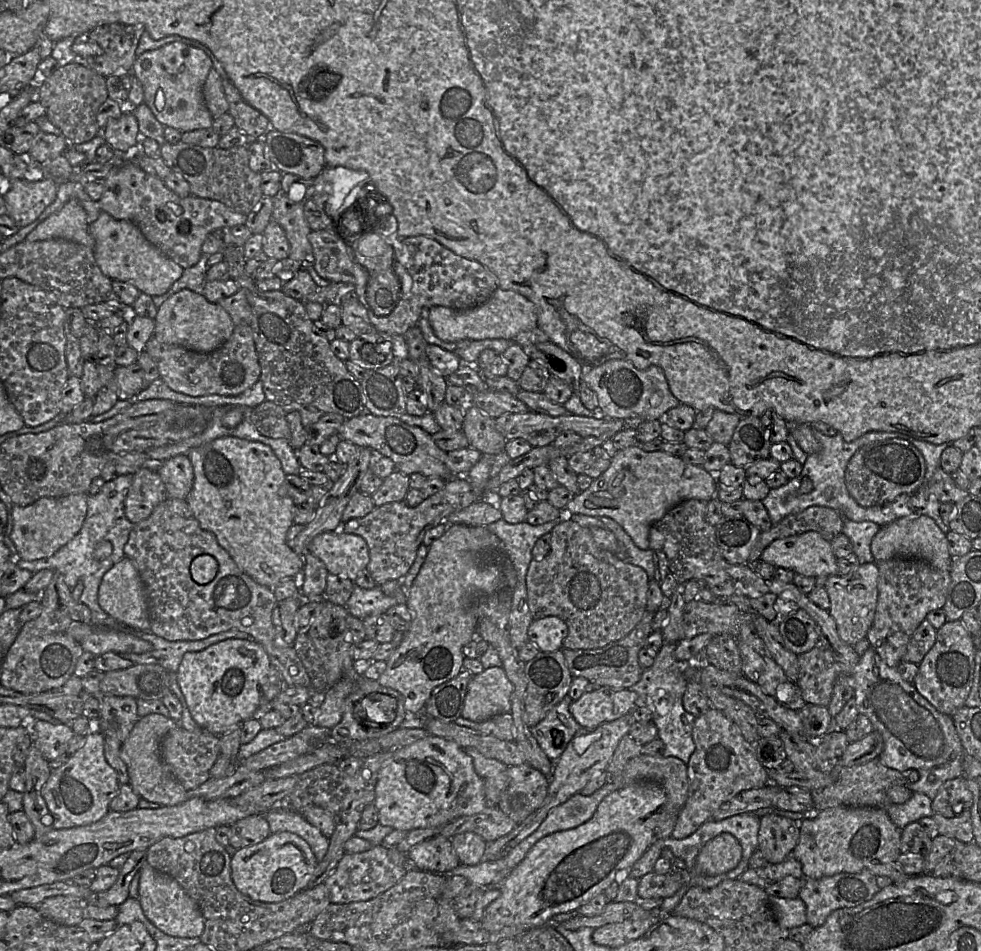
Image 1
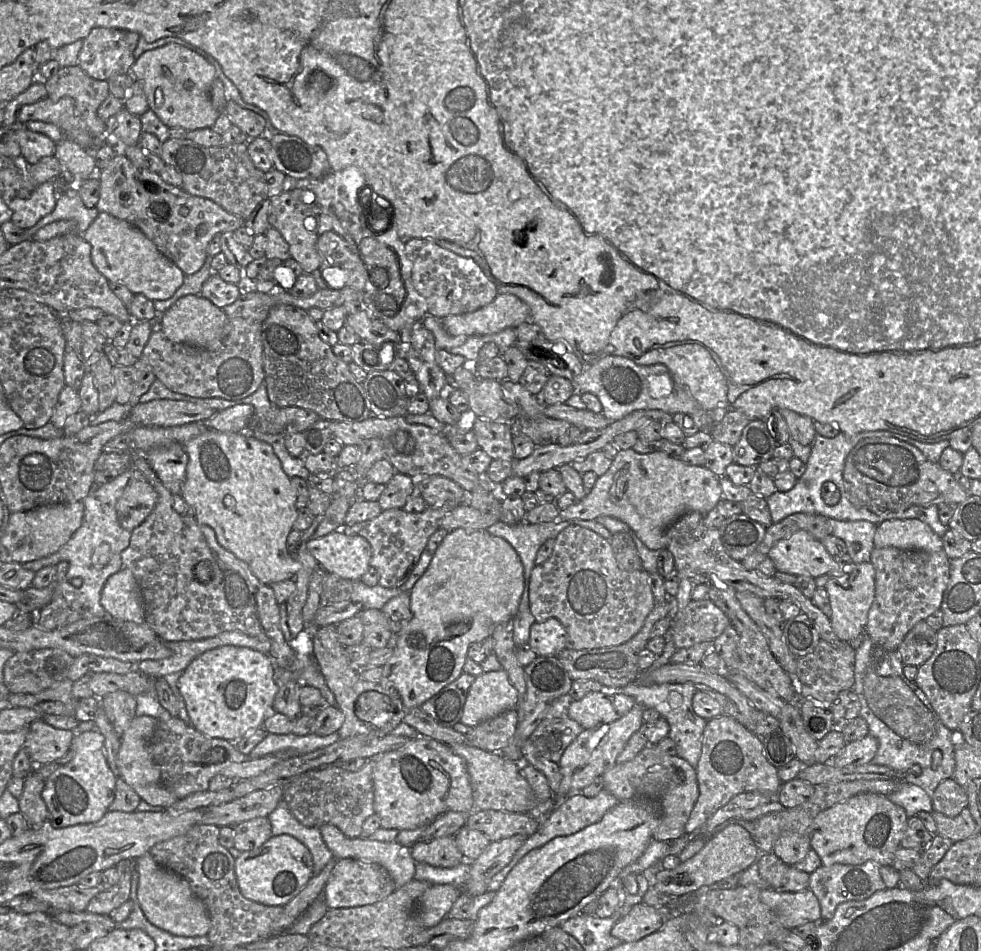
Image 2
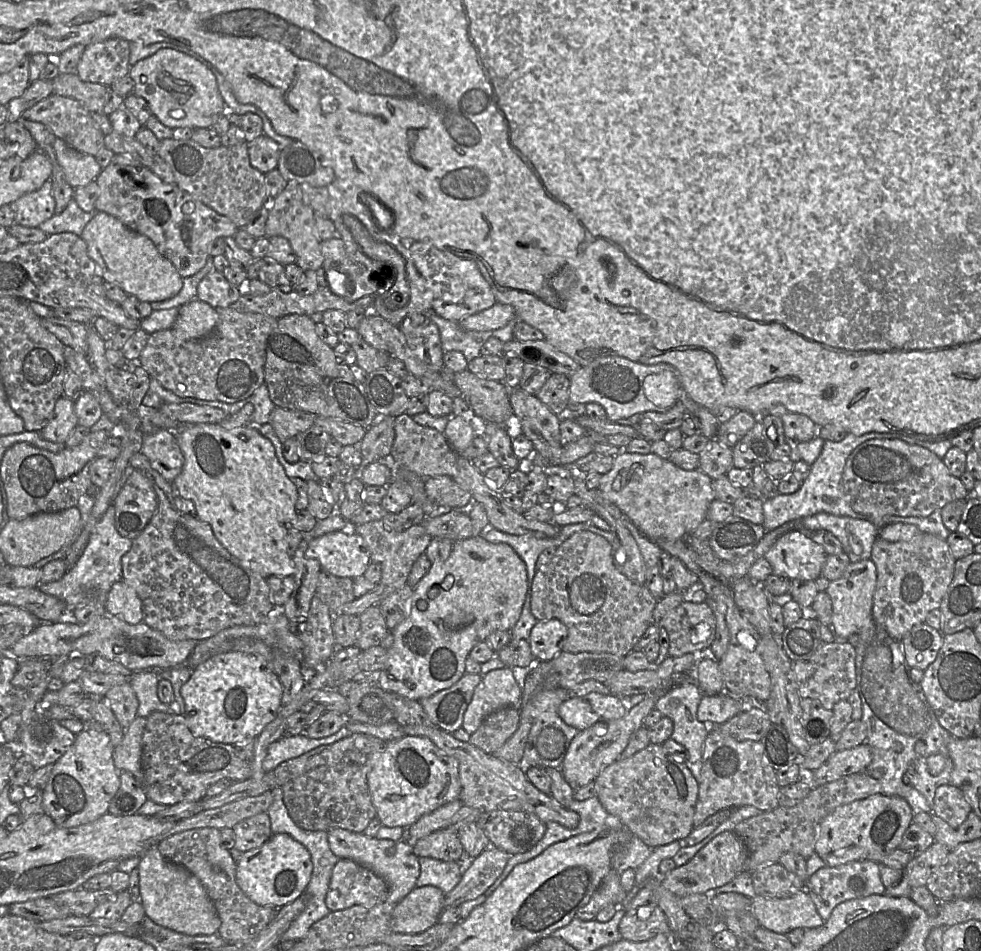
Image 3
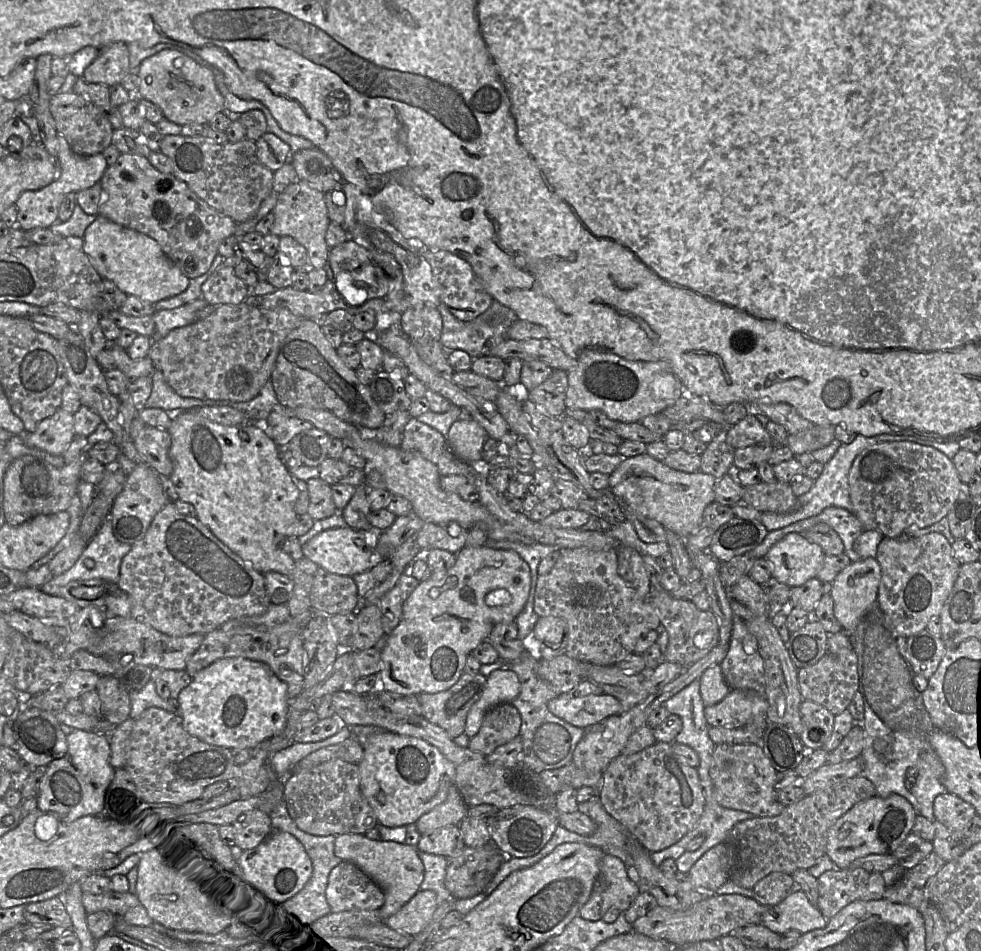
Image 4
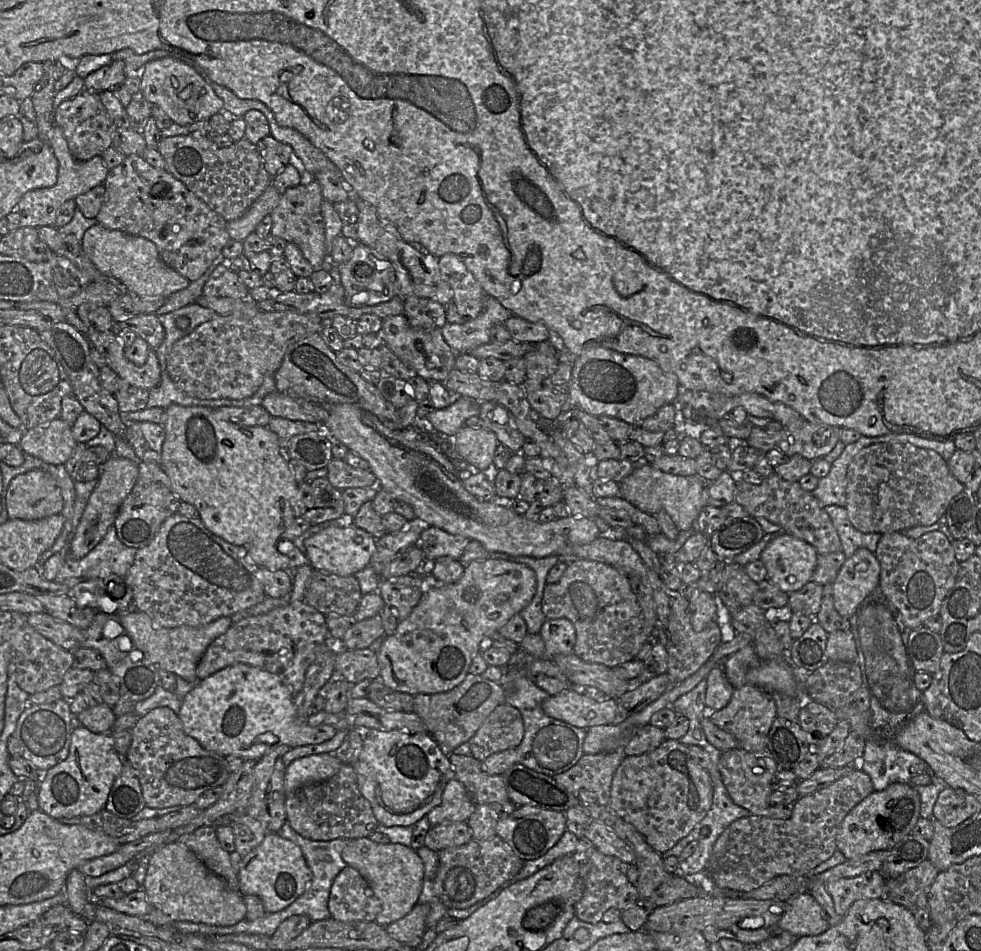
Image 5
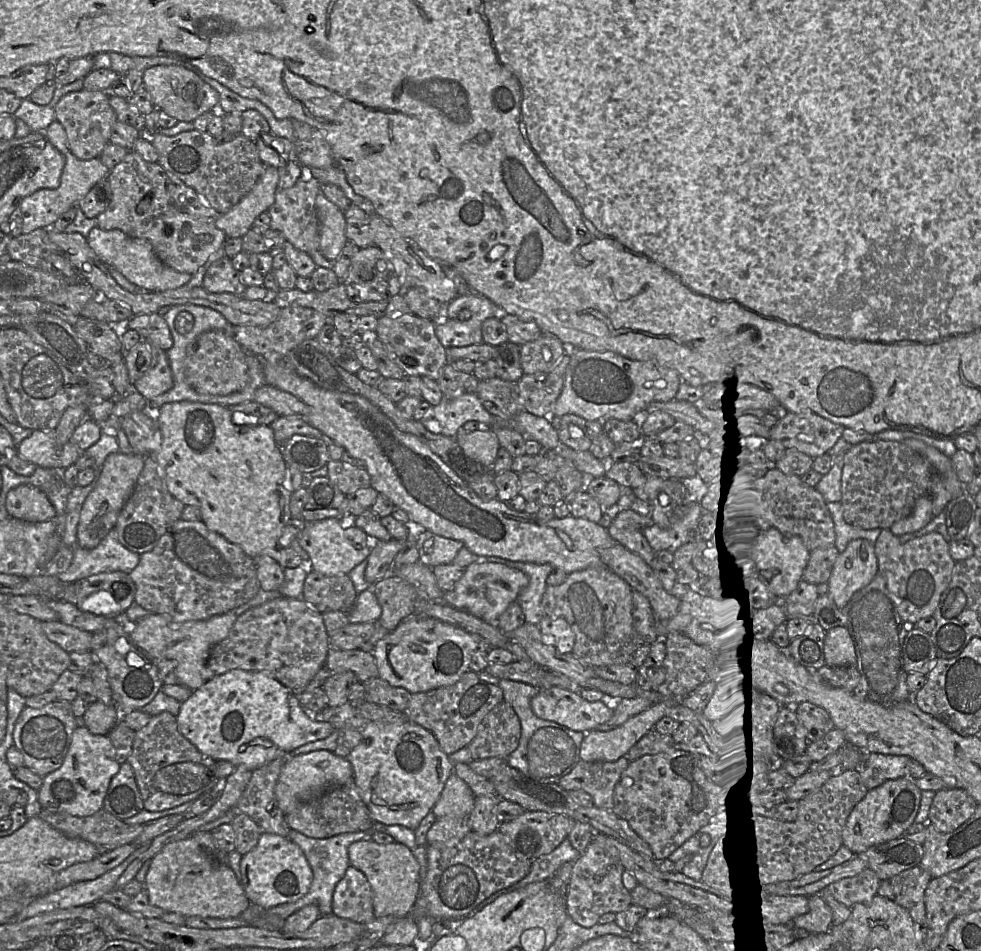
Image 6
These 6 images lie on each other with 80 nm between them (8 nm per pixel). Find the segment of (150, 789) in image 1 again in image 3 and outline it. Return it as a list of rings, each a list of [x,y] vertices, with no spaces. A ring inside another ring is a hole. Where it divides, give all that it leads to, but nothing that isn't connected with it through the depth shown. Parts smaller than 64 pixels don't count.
[[[136,717],[127,729],[123,739],[114,747],[113,762],[120,771],[131,773],[137,782],[143,785],[144,775],[141,767],[142,736],[146,726],[145,717]]]

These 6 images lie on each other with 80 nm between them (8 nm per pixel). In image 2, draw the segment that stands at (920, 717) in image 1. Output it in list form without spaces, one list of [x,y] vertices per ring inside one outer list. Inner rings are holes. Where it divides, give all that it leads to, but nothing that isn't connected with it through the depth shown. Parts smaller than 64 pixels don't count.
[[[866,634],[855,651],[853,691],[858,696],[860,716],[867,722],[868,734],[878,741],[872,763],[897,771],[896,781],[901,783],[887,797],[901,806],[909,819],[919,812],[933,812],[934,791],[942,781],[953,776],[958,743],[956,732],[941,722],[923,691],[906,678],[903,667],[898,650],[885,650]],[[935,750],[941,751],[942,762],[933,770],[931,756]],[[913,765],[921,768],[920,775],[909,774]]]

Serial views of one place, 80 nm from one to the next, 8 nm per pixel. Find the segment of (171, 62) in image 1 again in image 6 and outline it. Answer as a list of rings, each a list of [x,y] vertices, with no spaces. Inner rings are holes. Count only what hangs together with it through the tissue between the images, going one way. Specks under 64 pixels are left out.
[[[156,65],[143,72],[145,89],[155,106],[181,122],[193,122],[200,115],[216,111],[220,102],[218,92],[202,80],[194,71],[181,65]]]

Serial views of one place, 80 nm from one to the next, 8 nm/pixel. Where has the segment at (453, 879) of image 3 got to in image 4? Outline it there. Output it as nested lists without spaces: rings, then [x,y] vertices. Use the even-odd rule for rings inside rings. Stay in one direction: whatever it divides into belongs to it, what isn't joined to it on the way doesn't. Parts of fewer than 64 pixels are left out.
[[[418,851],[418,855],[424,866],[424,878],[419,889],[422,891],[434,891],[437,895],[439,905],[451,899],[451,894],[445,887],[445,877],[448,866],[447,858],[420,851]]]

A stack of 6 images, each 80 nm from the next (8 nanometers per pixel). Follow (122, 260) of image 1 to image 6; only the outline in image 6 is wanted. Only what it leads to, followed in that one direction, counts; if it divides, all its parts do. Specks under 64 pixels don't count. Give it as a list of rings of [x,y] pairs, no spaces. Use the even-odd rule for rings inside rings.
[[[92,228],[86,238],[88,245],[97,257],[109,268],[120,272],[127,280],[146,292],[164,292],[187,284],[192,275],[178,272],[165,265],[155,254],[151,243],[145,239],[134,238],[118,229],[102,230]]]

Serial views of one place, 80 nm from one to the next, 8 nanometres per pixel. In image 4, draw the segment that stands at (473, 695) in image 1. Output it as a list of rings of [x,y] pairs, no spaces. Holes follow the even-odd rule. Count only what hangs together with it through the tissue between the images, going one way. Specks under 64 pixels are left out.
[[[508,667],[490,673],[483,694],[468,712],[464,734],[469,738],[476,735],[488,711],[500,704],[511,703],[519,693],[518,677]]]

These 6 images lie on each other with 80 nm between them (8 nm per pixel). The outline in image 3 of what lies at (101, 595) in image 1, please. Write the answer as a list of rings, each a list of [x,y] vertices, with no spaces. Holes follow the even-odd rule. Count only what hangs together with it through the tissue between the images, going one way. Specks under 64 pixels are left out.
[[[123,580],[112,585],[107,595],[106,610],[128,624],[143,622],[142,602],[136,591]]]

